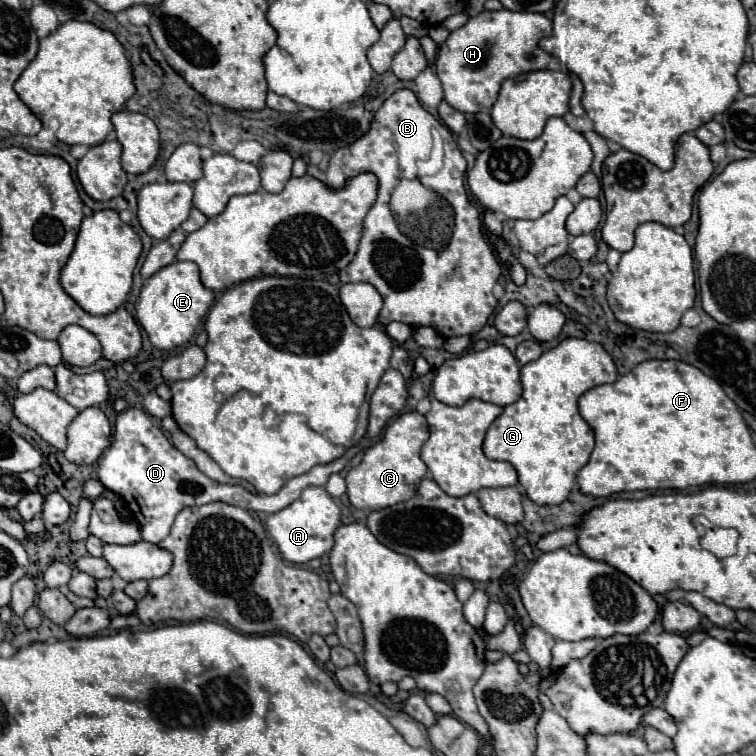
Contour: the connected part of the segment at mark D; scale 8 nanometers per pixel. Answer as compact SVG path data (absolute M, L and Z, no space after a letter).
M126 409L116 419L116 431L114 431L112 445L104 451L102 459L98 461L98 479L106 489L110 489L118 495L122 495L122 493L134 495L134 499L142 511L142 515L136 517L140 523L140 529L142 529L142 539L146 539L150 543L160 543L170 533L174 517L182 507L204 505L210 501L226 501L226 503L238 505L246 511L276 513L276 511L288 507L294 499L298 499L302 489L306 489L308 485L326 485L328 477L332 473L340 473L358 451L360 451L360 445L354 445L340 459L326 463L326 465L316 465L308 473L292 477L290 481L284 483L284 487L278 493L260 495L260 493L250 493L242 485L224 485L224 483L218 483L218 481L206 477L192 459L188 459L184 453L180 453L164 437L162 429L158 429L152 423L152 419L146 411Z

